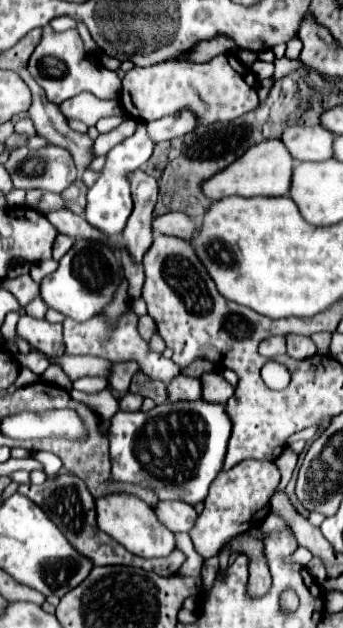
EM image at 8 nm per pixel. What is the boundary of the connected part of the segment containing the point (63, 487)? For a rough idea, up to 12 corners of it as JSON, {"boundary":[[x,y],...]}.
{"boundary":[[75,475],[19,487],[77,553],[169,577],[185,561],[137,557],[101,533],[95,499]]}

